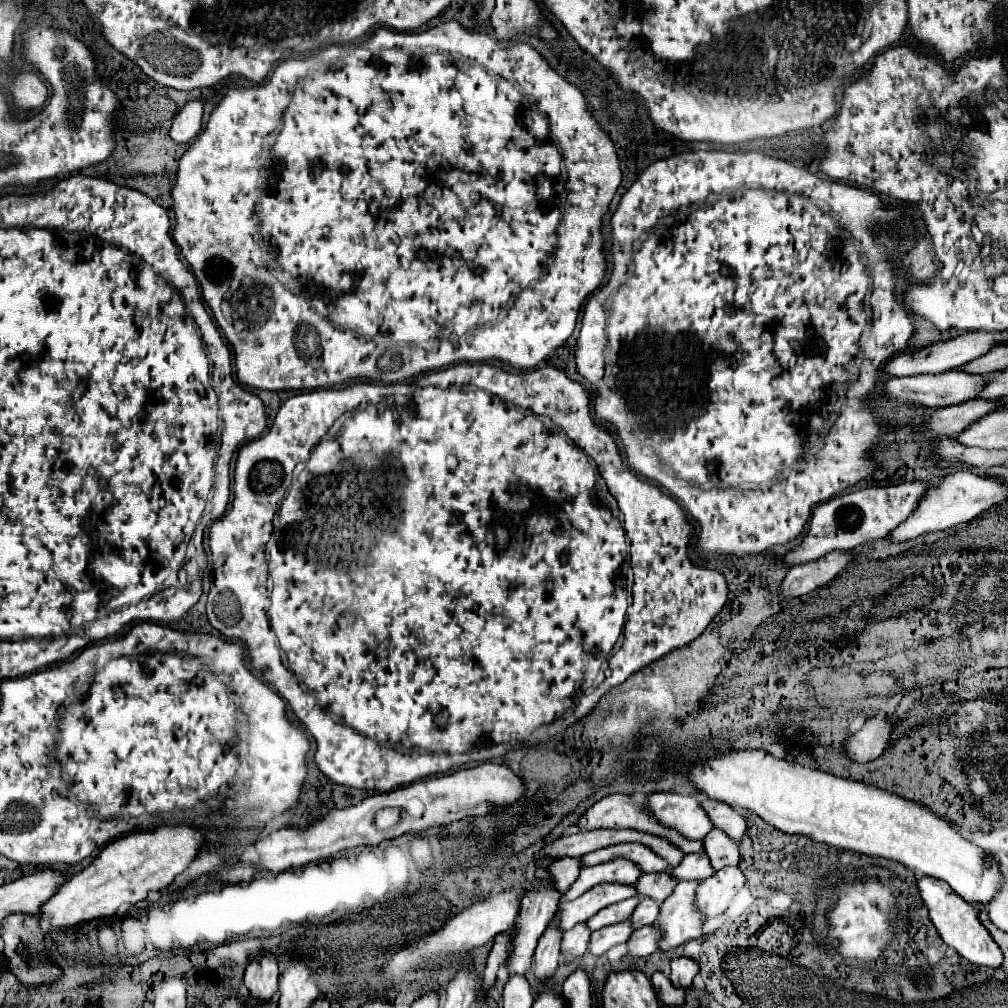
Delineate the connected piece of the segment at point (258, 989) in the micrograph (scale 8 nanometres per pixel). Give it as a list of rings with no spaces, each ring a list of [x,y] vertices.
[[[269,954],[253,960],[245,970],[245,986],[249,990],[249,998],[259,1002],[269,1002],[277,992],[279,968],[277,960]]]

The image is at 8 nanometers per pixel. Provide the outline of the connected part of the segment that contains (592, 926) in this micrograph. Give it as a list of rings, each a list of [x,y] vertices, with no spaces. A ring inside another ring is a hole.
[[[629,898],[629,900],[623,900],[623,902],[617,902],[609,908],[603,908],[601,912],[597,912],[593,918],[589,918],[587,928],[591,932],[599,930],[599,928],[605,928],[605,926],[611,926],[611,924],[619,924],[619,922],[625,922],[631,912],[633,912],[633,906],[639,904],[639,898]]]

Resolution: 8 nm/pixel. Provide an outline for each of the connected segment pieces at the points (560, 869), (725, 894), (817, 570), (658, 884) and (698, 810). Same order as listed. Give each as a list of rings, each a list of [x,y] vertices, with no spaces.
[[[565,858],[565,860],[557,860],[551,862],[547,872],[549,872],[549,884],[557,890],[557,892],[567,892],[569,884],[573,884],[573,880],[577,880],[579,870],[577,868],[577,860],[579,858]]]
[[[737,866],[721,868],[711,878],[703,880],[697,886],[695,906],[699,908],[705,920],[711,920],[727,910],[729,902],[743,886],[745,886],[745,876]]]
[[[831,552],[825,558],[819,558],[815,562],[795,566],[783,578],[783,582],[779,586],[779,594],[787,600],[809,594],[811,590],[815,590],[815,588],[827,584],[829,580],[833,580],[849,562],[851,562],[849,554]]]
[[[665,872],[645,874],[645,876],[639,876],[639,880],[635,882],[635,890],[637,890],[637,896],[641,898],[651,898],[655,902],[661,902],[665,900],[665,896],[669,896],[675,884],[677,882],[673,882],[671,876],[665,876]]]
[[[675,792],[649,794],[643,806],[665,826],[675,828],[689,840],[703,840],[709,832],[709,816],[691,796]]]

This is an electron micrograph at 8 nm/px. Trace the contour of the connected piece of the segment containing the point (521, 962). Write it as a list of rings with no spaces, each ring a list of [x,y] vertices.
[[[553,888],[529,892],[521,902],[521,912],[517,916],[513,934],[511,934],[511,952],[505,962],[507,974],[525,974],[531,968],[531,958],[547,924],[553,920],[559,908],[559,896]]]

